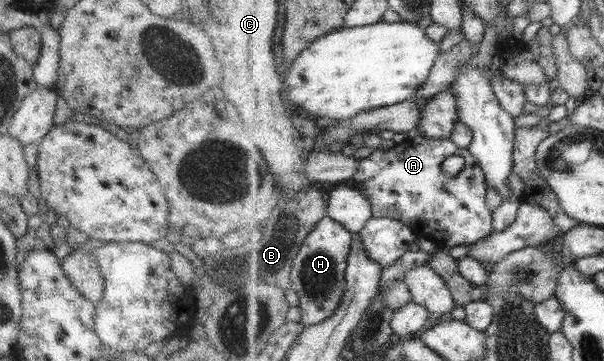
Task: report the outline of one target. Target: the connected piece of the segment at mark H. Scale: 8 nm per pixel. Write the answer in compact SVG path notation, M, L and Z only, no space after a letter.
M327 215L318 222L314 231L304 242L291 273L292 290L298 296L300 321L304 323L304 328L326 321L340 307L344 295L348 292L346 274L354 240L354 233L349 232L342 224L338 224Z

